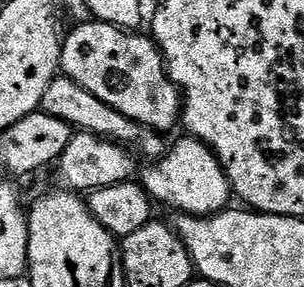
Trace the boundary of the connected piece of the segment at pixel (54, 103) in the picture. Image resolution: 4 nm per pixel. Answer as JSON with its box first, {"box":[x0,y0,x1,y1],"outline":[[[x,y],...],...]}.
{"box":[41,77,165,161],"outline":[[[56,77],[53,81],[49,81],[41,109],[47,115],[65,121],[73,129],[91,131],[103,139],[111,139],[114,143],[120,143],[122,147],[130,149],[136,156],[142,157],[144,155],[147,161],[158,161],[165,154],[164,136],[160,132],[117,113],[117,109],[113,109],[97,97],[93,97],[93,93],[81,89],[81,85],[77,85],[77,81],[72,79]]]}

